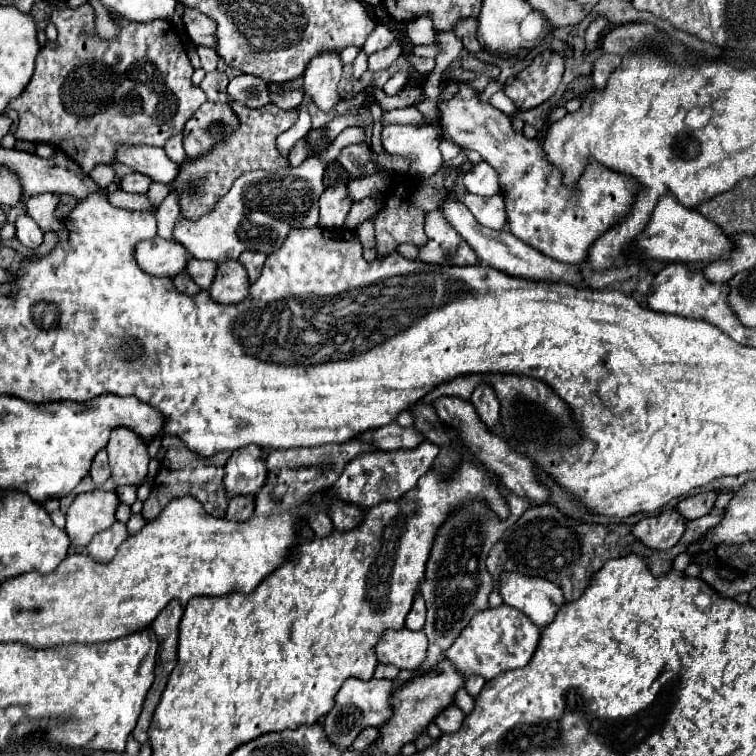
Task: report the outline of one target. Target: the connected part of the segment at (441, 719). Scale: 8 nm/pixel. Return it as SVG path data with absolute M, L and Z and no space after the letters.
M448 705L434 719L434 723L440 727L442 733L454 733L454 731L458 731L460 725L462 725L462 721L464 721L464 713L456 705Z

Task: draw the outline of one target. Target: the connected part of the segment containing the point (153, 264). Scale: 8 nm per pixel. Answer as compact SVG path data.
M154 237L152 241L138 243L136 247L136 261L142 271L158 277L176 277L186 269L188 259L188 251L174 239L164 241Z

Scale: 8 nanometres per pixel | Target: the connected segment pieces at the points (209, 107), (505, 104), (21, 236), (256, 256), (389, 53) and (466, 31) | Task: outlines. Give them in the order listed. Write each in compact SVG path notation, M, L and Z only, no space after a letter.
M206 101L184 127L184 151L188 159L200 159L224 143L226 131L238 131L238 117L228 103Z
M498 91L498 93L494 93L494 95L490 97L490 105L496 107L496 109L500 109L500 111L506 113L506 115L516 113L516 107L512 105L512 101L510 101L502 91Z
M22 215L16 219L16 239L28 247L28 249L36 249L42 243L44 231L34 223L32 217Z
M244 251L244 253L240 255L238 261L246 267L248 277L250 277L252 283L260 277L260 271L262 271L262 267L264 267L266 257L268 257L268 255L264 255L264 253L254 253L254 251Z
M396 39L388 49L384 51L378 51L378 53L372 53L368 57L368 71L370 73L376 73L376 71L382 71L382 69L388 69L390 65L396 63L396 59L402 55L402 45L400 41Z
M460 19L452 29L452 33L462 41L464 49L468 49L470 53L484 53L484 47L476 39L476 31L478 31L478 19Z

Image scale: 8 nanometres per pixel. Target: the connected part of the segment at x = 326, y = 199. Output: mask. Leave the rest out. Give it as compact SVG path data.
M336 183L334 187L328 187L320 197L320 219L318 229L338 229L344 225L346 215L352 207L346 191L346 183Z

